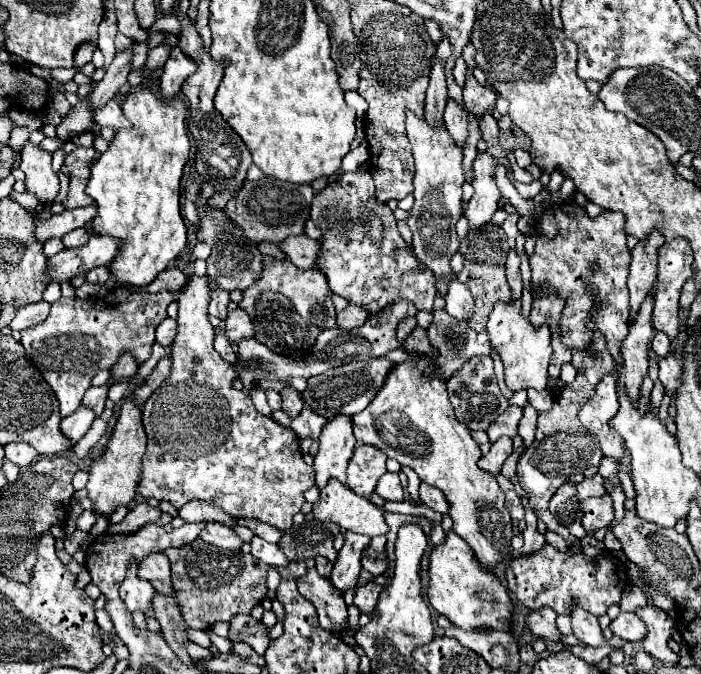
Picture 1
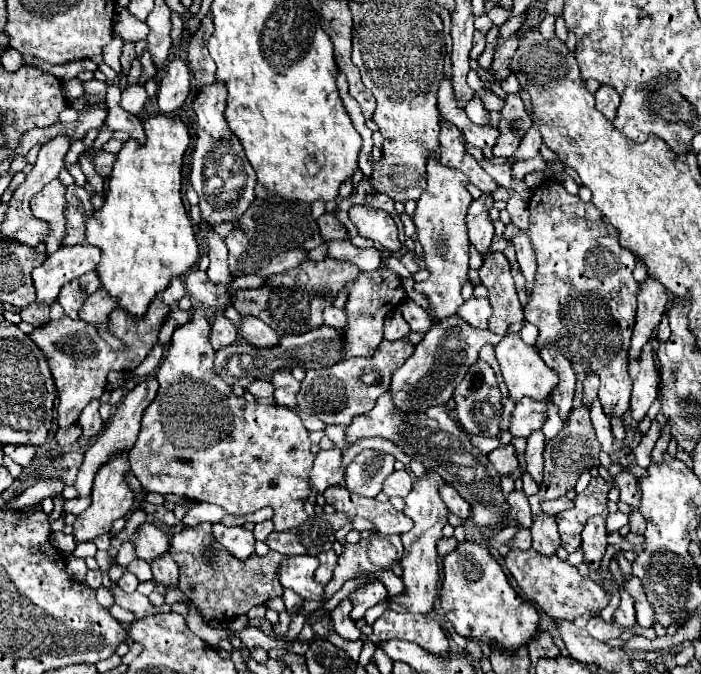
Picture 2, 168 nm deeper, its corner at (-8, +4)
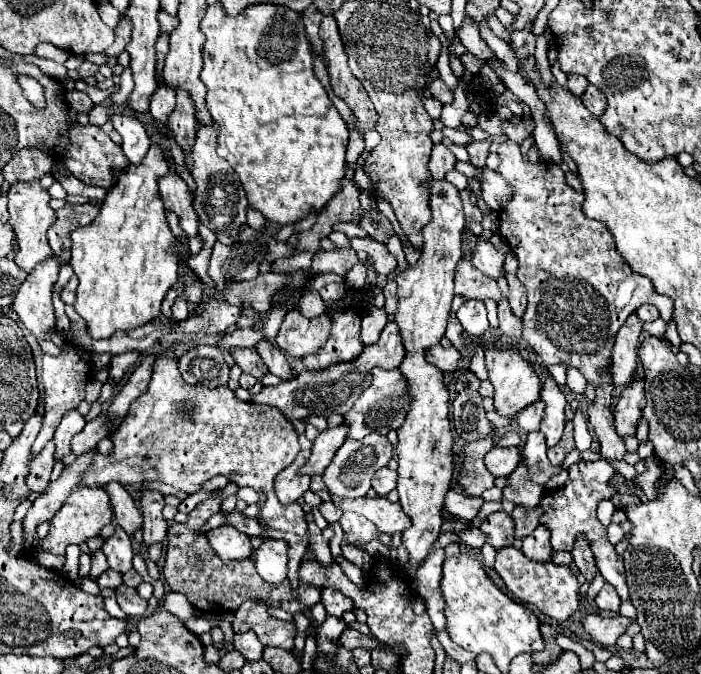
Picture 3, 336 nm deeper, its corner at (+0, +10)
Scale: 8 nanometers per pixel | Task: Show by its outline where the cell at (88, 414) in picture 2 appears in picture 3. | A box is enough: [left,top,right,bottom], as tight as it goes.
[52,411,86,461]

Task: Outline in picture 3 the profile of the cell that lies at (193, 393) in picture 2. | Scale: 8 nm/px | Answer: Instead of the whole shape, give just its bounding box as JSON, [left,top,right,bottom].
[80,355,308,537]

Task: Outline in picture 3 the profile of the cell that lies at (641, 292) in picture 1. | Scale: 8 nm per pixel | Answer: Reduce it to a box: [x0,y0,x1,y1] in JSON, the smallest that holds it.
[610,313,642,387]

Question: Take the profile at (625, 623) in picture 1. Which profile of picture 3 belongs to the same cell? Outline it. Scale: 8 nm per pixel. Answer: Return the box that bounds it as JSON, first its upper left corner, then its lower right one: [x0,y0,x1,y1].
[596,583,620,613]

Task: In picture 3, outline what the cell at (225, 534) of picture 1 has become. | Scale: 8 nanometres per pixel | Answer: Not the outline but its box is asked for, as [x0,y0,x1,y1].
[206,525,252,561]

